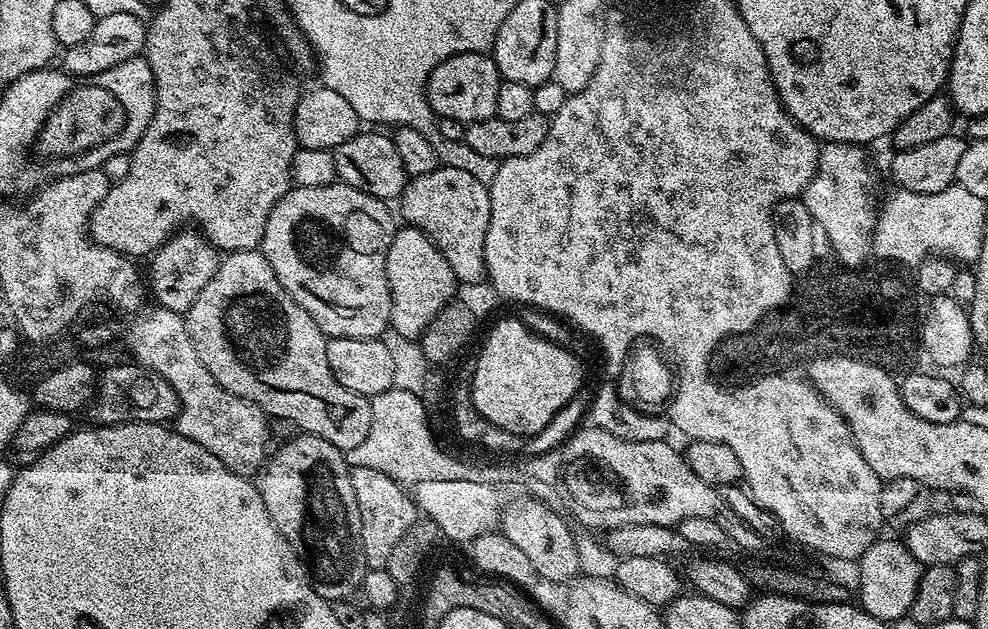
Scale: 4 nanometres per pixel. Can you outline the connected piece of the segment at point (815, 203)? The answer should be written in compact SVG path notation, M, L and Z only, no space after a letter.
M829 141L820 149L816 176L800 195L806 210L810 210L819 231L826 234L843 267L861 267L874 248L877 219L874 188L876 182L861 145Z

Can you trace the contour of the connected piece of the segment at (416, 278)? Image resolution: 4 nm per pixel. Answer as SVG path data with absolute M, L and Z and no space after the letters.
M397 227L392 233L390 250L386 254L386 274L392 295L390 328L406 337L421 335L444 305L457 294L458 281L450 262L436 248L436 243L420 228Z

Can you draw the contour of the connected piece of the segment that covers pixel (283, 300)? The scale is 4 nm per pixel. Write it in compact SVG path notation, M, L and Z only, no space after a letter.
M247 248L241 252L227 253L221 259L214 278L210 278L210 282L206 282L206 290L202 290L202 294L198 294L198 298L194 298L194 306L190 306L190 310L186 314L186 323L190 342L194 342L194 350L198 354L198 358L202 358L202 366L206 366L206 370L210 370L213 378L223 388L230 390L230 394L238 394L242 398L254 402L269 417L277 416L280 420L289 420L296 430L322 438L343 453L353 450L360 443L366 441L366 434L369 433L371 424L371 399L362 394L354 394L354 390L346 390L346 386L342 386L342 382L338 382L338 378L334 378L334 374L330 370L330 362L326 362L326 342L329 337L324 335L318 322L314 322L314 318L310 318L310 314L306 314L306 310L302 310L302 306L298 306L298 302L294 302L294 298L290 298L290 294L286 294L282 282L278 282L278 274L274 274L274 266L270 266L270 262L266 262L263 252Z

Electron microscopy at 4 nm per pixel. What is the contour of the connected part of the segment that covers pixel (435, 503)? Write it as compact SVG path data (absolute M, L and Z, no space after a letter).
M418 482L414 485L414 499L417 509L433 520L445 541L471 542L474 537L493 531L501 523L500 491L497 485L487 485L486 482Z

